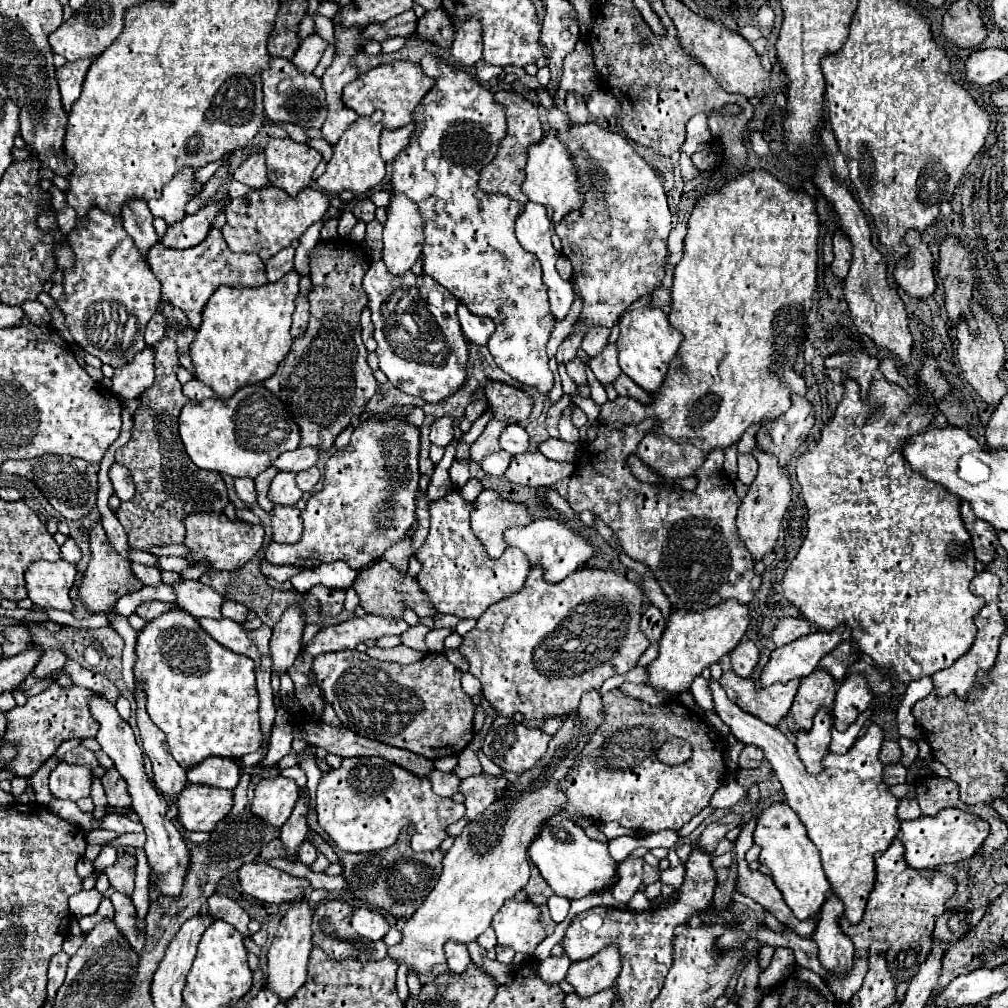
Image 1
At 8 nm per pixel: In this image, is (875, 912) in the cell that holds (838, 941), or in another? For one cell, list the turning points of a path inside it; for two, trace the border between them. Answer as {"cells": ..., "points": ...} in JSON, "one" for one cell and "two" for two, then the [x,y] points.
{"cells":"two","points":[[829,977],[847,974],[851,970],[851,967],[854,963],[854,944],[852,943],[851,938],[841,929],[840,926],[840,920],[844,916]]}

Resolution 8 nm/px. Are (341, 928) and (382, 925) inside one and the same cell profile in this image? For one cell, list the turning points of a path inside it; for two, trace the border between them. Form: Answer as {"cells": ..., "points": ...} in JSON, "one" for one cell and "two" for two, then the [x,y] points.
{"cells":"two","points":[[355,909],[353,918],[350,920],[353,929],[357,931],[357,933],[361,935],[362,938],[372,939],[373,941],[383,940]]}

